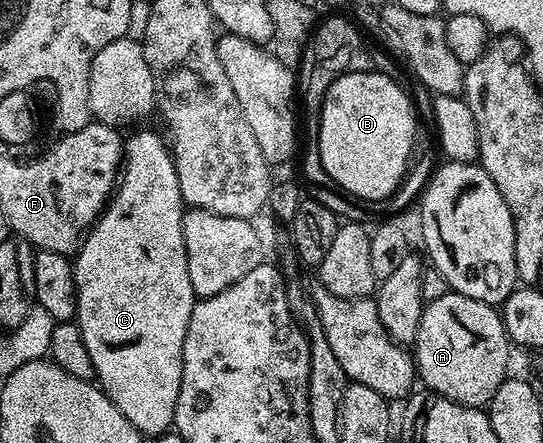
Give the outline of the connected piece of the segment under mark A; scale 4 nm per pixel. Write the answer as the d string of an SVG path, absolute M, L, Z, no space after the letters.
M454 291L424 304L413 342L413 356L418 380L424 381L434 396L462 405L486 407L493 395L497 395L497 387L509 376L507 360L511 352L513 346L496 306Z

